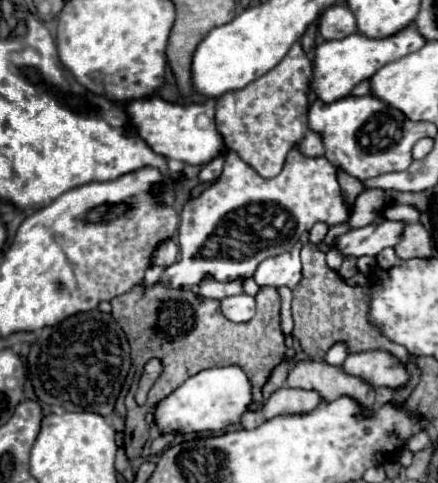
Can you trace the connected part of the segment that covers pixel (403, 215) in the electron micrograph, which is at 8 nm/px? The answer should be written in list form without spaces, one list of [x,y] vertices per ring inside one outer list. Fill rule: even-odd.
[[[390,203],[390,205],[386,205],[386,207],[382,209],[382,217],[388,219],[388,221],[416,223],[416,221],[420,219],[420,213],[418,213],[418,209],[416,209],[414,205],[406,205],[406,203],[394,205],[394,203]]]

